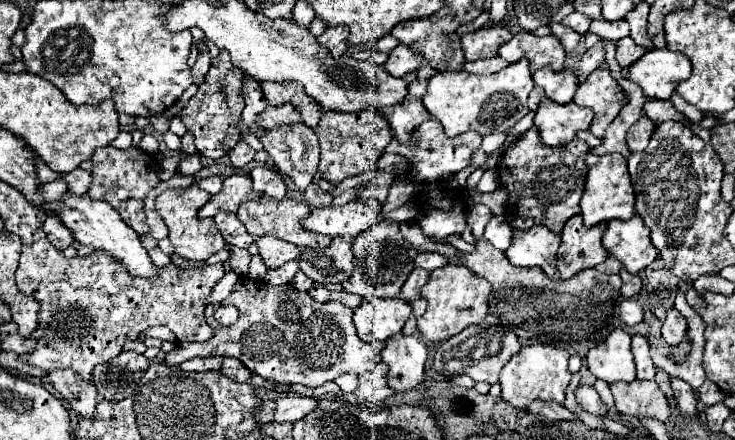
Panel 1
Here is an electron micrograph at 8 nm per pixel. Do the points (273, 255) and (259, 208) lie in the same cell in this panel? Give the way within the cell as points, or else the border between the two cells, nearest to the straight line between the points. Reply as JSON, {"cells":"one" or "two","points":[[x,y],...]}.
{"cells":"two","points":[[256,237],[272,236],[276,239],[283,239],[284,241],[294,243],[294,245],[299,245],[301,248],[304,249]]}

